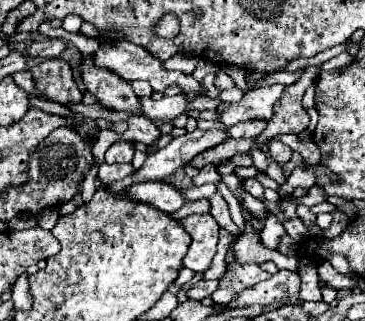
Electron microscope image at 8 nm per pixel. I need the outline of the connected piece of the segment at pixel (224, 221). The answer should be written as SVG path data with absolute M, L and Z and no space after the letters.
M215 192L213 196L209 196L209 204L211 204L209 214L219 222L219 226L221 226L221 228L225 228L233 238L237 238L241 232L239 232L239 228L235 226L235 222L231 220L229 206L227 206L227 202L223 200L223 196L221 196L219 192Z

